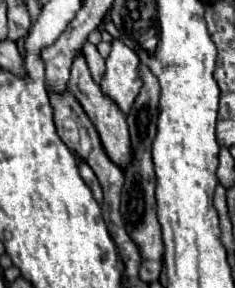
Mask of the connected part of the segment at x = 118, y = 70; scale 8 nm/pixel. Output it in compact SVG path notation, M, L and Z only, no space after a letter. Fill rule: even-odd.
M112 40L112 50L106 58L106 74L100 82L100 88L118 104L124 114L130 110L142 88L138 68L138 54L134 54L134 50L130 50L130 46L126 46L122 40Z

